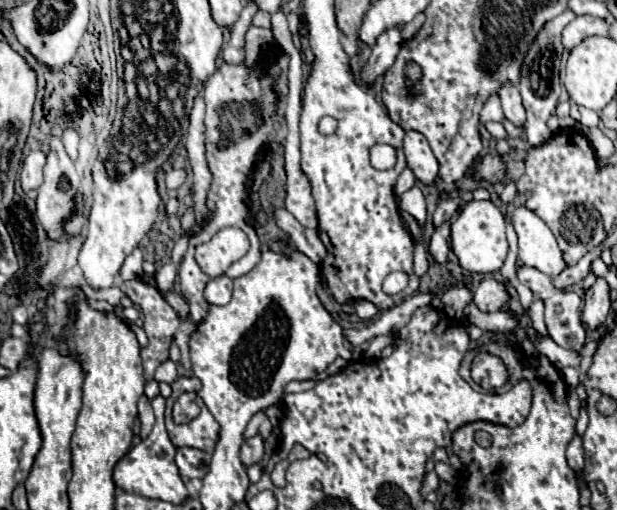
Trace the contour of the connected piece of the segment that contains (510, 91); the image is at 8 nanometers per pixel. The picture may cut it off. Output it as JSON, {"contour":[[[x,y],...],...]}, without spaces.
{"contour":[[[507,80],[499,88],[499,98],[501,98],[501,104],[503,104],[505,118],[511,120],[511,122],[515,122],[519,128],[523,128],[523,104],[521,104],[517,86],[511,80]]]}

